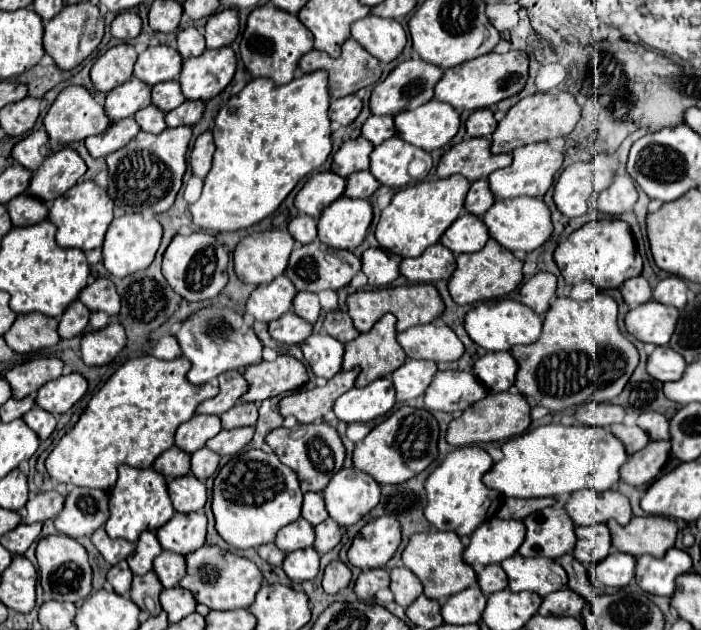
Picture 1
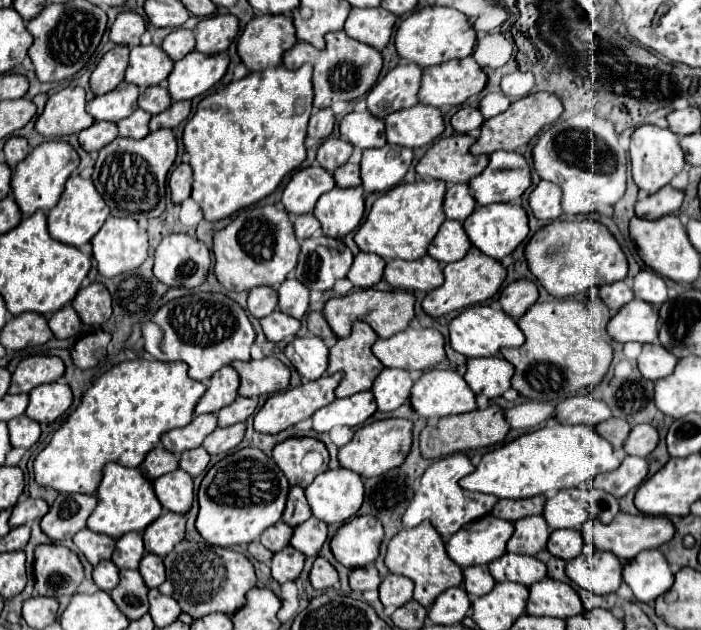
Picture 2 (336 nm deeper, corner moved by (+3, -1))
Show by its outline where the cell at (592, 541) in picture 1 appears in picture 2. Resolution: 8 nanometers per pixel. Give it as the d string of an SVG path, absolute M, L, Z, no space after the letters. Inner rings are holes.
M553 530L547 540L547 550L561 560L577 558L583 550L581 532L579 530Z

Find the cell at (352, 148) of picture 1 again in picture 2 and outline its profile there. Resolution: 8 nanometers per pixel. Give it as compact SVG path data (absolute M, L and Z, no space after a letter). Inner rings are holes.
M327 138L317 150L317 162L327 172L335 172L341 164L349 160L353 146L341 138Z

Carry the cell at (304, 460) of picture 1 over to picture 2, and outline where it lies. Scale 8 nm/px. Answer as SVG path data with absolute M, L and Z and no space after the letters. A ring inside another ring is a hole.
M287 438L273 448L273 460L283 470L283 474L287 476L291 486L305 488L319 474L319 472L303 470L301 460L307 452L319 452L323 456L323 466L319 468L319 472L325 472L329 454L327 454L325 444L315 438Z

